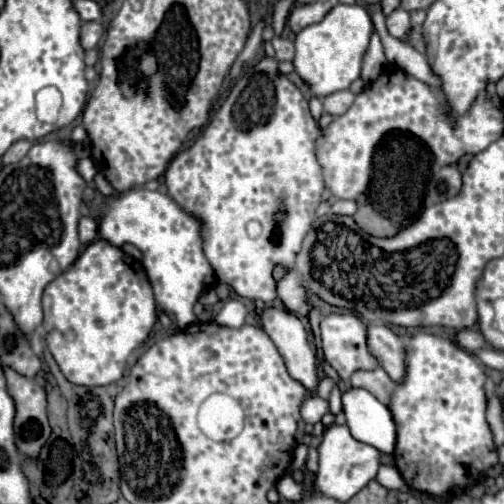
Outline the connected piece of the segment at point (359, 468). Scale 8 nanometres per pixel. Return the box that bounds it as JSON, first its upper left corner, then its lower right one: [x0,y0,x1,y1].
[315,424,381,502]

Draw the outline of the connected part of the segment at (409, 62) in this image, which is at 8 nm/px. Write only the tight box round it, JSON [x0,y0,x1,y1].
[371,2,443,86]

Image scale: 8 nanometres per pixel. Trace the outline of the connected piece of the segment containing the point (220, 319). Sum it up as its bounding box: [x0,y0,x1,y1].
[215,300,247,328]

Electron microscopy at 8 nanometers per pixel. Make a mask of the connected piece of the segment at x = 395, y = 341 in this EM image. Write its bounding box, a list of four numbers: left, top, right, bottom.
[369,324,407,382]

